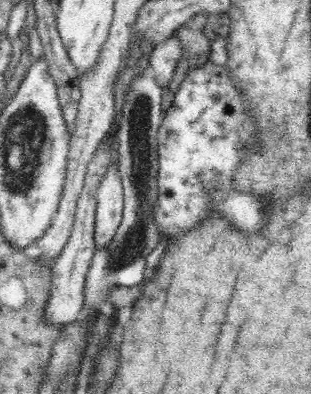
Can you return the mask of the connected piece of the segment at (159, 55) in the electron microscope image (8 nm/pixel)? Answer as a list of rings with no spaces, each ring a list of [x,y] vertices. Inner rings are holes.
[[[178,37],[167,38],[163,42],[159,42],[151,51],[149,59],[150,68],[155,73],[155,79],[158,86],[167,89],[178,60],[183,54],[181,43]]]

